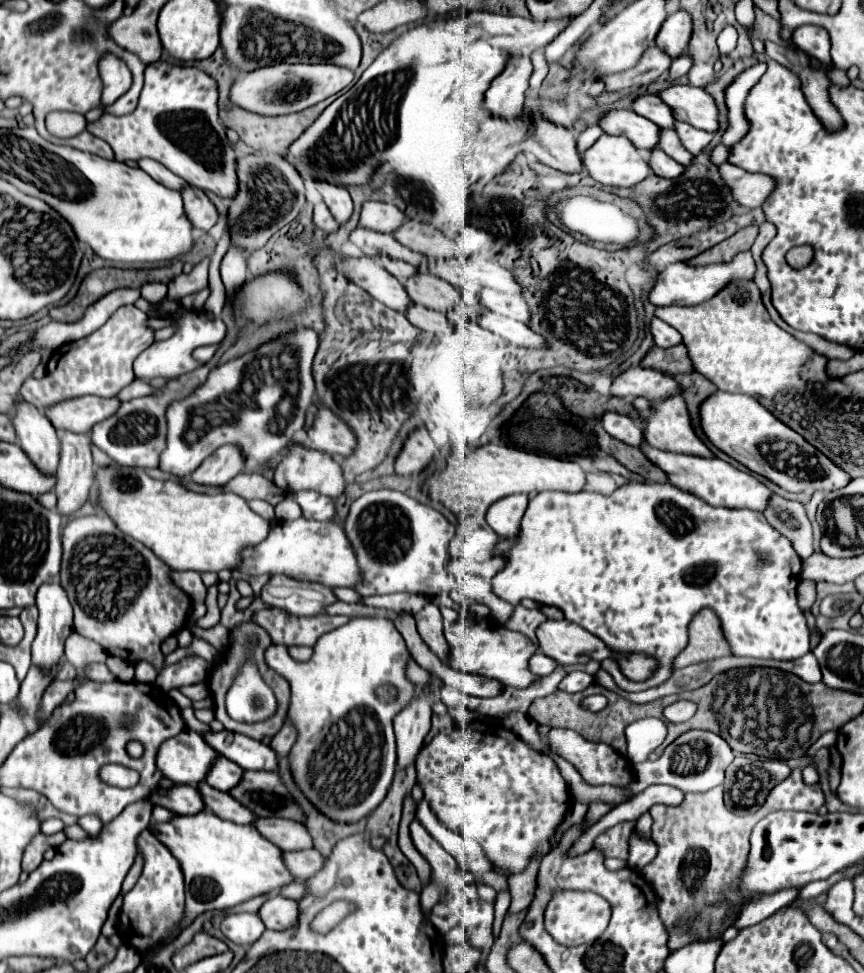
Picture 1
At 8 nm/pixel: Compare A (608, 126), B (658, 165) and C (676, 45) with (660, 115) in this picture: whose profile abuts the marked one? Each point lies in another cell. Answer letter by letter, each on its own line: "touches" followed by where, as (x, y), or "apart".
A: touches (646, 118)
B: apart
C: apart

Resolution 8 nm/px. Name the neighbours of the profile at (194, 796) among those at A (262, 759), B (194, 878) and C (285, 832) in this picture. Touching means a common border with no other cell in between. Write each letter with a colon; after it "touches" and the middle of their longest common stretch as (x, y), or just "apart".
A: apart
B: touches (191, 815)
C: apart

